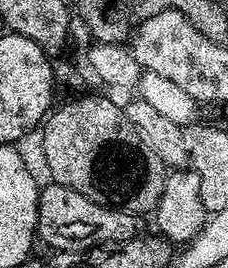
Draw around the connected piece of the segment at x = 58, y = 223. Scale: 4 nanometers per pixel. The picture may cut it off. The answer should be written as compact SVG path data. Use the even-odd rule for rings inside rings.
M51 181L48 184L48 187L44 186L39 192L37 235L42 242L44 239L51 246L52 252L73 249L84 251L90 247L96 247L98 243L116 243L140 238L140 216L89 201L81 193L60 183Z

